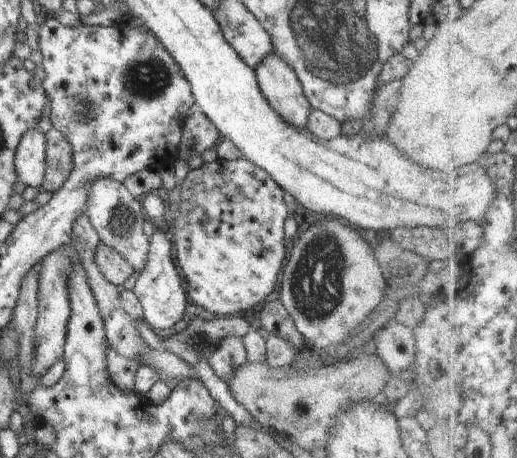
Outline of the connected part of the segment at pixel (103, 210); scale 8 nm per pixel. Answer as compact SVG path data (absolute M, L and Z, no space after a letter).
M105 175L94 181L89 190L87 212L89 221L98 233L102 243L111 246L132 266L134 272L142 272L147 263L149 241L142 230L146 214L140 199L137 199L124 183L119 183L113 175Z

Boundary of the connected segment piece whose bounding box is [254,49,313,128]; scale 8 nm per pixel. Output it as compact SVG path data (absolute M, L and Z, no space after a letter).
M274 49L271 55L265 56L254 70L257 74L260 90L263 92L266 100L272 105L273 110L284 118L285 121L288 121L288 124L298 128L304 127L313 108L303 93L300 80L298 80L296 73L287 63L287 60L284 60L284 57L280 56L280 53Z

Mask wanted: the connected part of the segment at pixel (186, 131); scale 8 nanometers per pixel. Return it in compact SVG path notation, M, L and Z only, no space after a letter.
M195 112L182 127L178 156L188 161L194 155L214 149L220 138L216 125L202 112Z

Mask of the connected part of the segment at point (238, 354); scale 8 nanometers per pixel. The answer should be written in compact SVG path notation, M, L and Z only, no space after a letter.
M227 336L218 343L218 348L207 358L215 373L228 384L229 378L239 366L247 363L243 337Z

